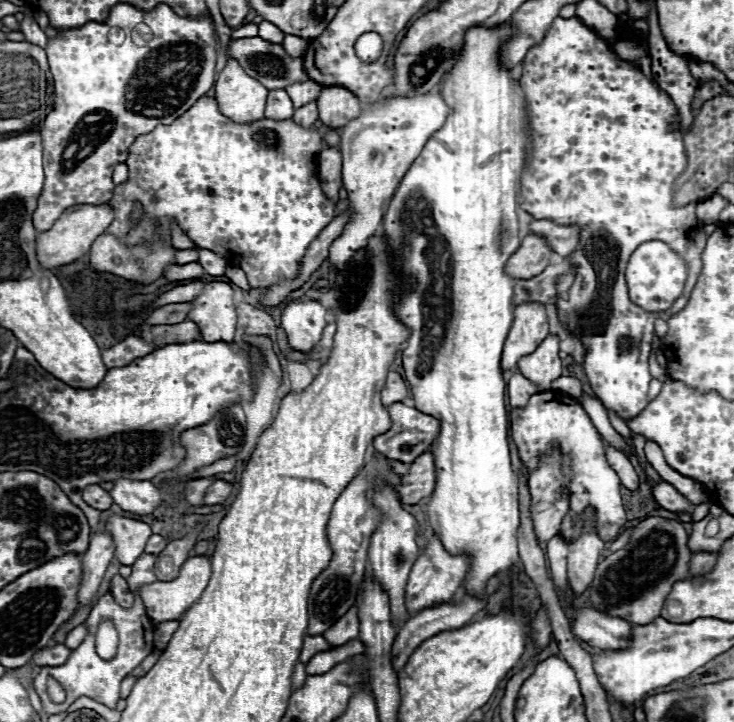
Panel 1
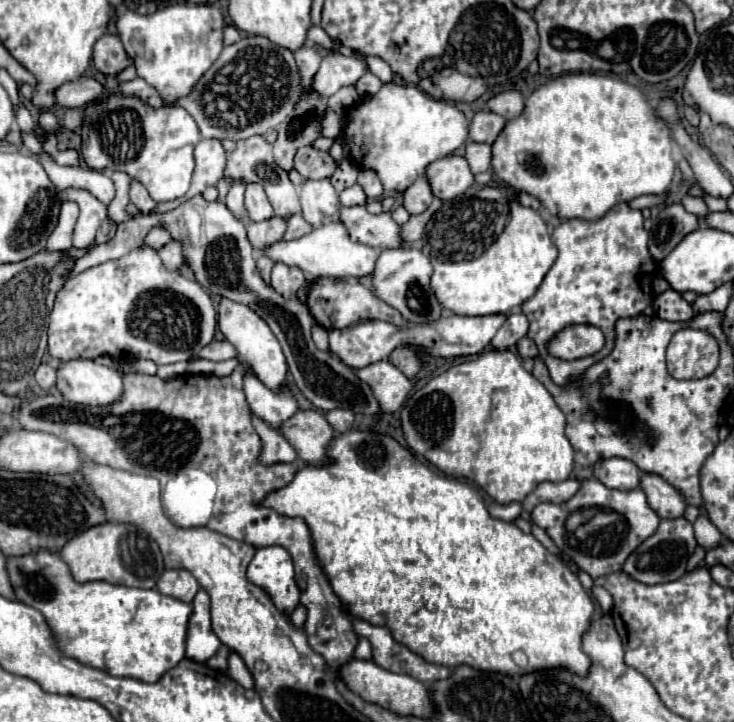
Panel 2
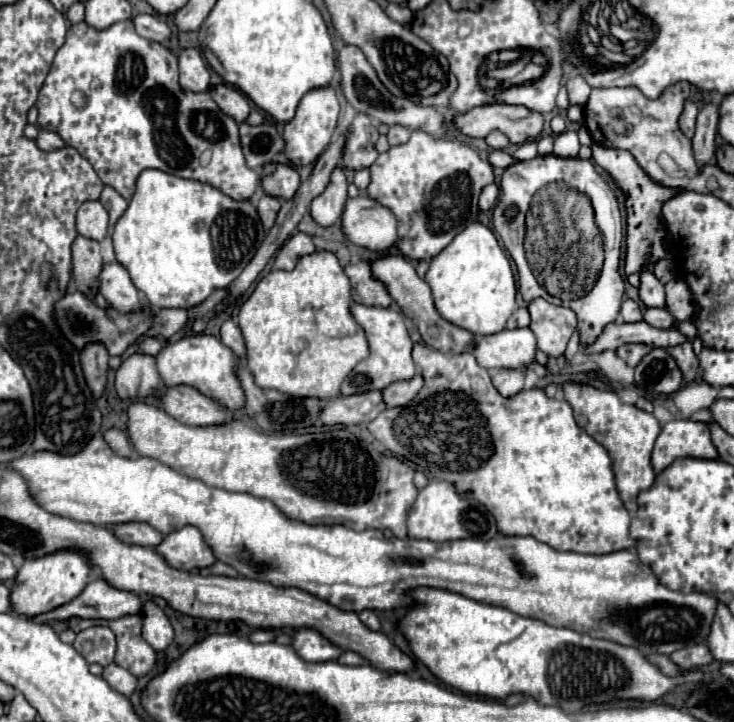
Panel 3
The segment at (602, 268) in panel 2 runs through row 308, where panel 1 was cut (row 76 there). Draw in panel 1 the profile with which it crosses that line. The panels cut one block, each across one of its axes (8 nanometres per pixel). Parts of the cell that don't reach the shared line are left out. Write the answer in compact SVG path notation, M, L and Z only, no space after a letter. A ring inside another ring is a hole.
M580 18L552 20L546 36L538 44L534 44L534 48L530 48L524 58L524 74L520 78L520 86L526 100L528 132L532 138L532 148L522 172L520 208L530 212L536 220L580 226L580 242L570 254L576 270L560 278L556 306L566 330L576 336L594 334L594 338L580 338L586 350L584 372L602 404L622 420L630 420L648 406L648 384L652 380L648 370L648 356L652 350L650 342L654 336L654 320L666 320L686 306L702 270L700 254L708 238L702 226L698 226L694 214L696 202L682 208L672 206L672 184L686 170L686 150L682 134L670 134L676 106L666 98L666 94L654 88L654 84L642 74L640 68L620 60L610 50L608 42L602 40ZM648 240L666 242L686 260L688 266L684 294L664 312L646 312L628 298L624 280L628 258L642 242ZM622 340L630 340L626 350L618 348Z

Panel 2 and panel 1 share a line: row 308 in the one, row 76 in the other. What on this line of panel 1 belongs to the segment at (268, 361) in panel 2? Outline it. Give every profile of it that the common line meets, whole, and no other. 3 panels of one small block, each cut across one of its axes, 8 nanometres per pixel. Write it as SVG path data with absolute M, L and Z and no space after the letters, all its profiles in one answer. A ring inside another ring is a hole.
M228 60L216 80L216 100L220 112L234 122L246 124L264 118L268 88L242 72L238 60Z

